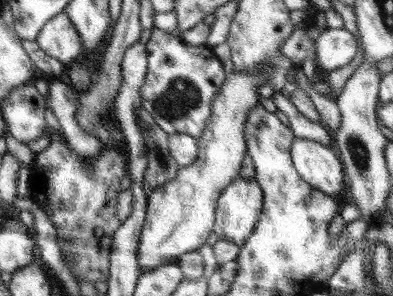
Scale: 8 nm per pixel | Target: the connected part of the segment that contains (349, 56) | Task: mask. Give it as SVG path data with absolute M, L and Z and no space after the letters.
M346 28L324 30L315 41L316 64L324 75L343 68L356 57L358 40Z

